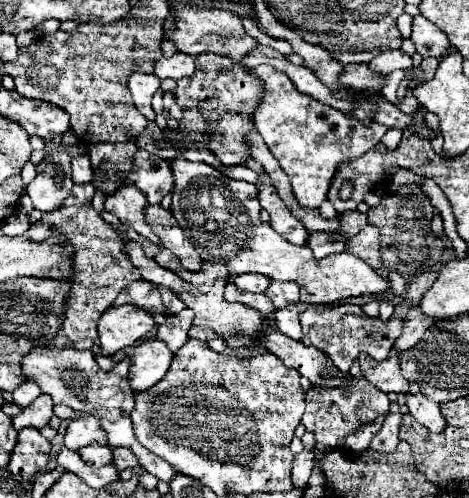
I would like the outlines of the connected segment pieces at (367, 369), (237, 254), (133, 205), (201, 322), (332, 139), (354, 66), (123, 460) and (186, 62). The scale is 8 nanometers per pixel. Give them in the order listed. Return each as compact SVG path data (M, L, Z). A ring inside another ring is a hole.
M392 349L390 355L378 363L374 359L370 359L370 355L358 355L360 361L360 369L362 375L380 391L384 393L408 393L410 383L402 377L400 373L400 363L398 363L398 353Z
M184 157L172 159L172 171L176 179L172 213L204 261L222 261L230 275L260 273L274 281L294 281L300 285L300 301L304 303L334 303L388 289L386 279L352 253L328 255L316 261L306 245L298 247L282 239L260 219L256 185L230 179L212 165L192 163Z
M126 185L122 189L118 189L114 195L106 197L106 211L114 213L124 225L132 227L134 231L138 231L142 237L150 239L156 245L162 245L162 241L158 239L158 235L152 233L152 227L146 223L146 195L142 195L142 191L138 191L132 185Z
M218 279L210 293L200 293L196 289L182 289L178 295L186 303L186 307L190 307L194 311L194 325L208 327L208 329L216 331L218 335L222 335L226 339L230 351L238 349L238 347L256 345L258 331L262 331L262 327L264 327L262 315L258 311L242 305L242 303L228 303L224 299L224 287L226 287L226 279Z
M258 65L256 69L252 69L252 73L256 73L264 81L262 99L252 115L254 127L260 131L264 143L290 177L292 191L298 203L302 207L316 209L326 199L336 167L342 161L356 159L370 147L378 145L382 141L382 135L386 133L386 127L376 121L360 123L360 119L352 119L352 115L346 115L318 103L308 95L302 95L300 91L296 91L288 75L276 71L274 67Z
M350 63L342 69L342 73L338 75L338 83L350 89L372 89L372 91L380 91L384 81L384 75L374 73L368 69L366 63Z
M116 447L116 449L112 449L112 453L114 453L114 467L118 471L122 471L126 467L132 467L130 459L134 459L134 453L128 447Z
M176 51L172 57L162 57L156 61L154 67L154 75L158 75L160 79L172 77L172 79L180 79L180 77L190 77L196 71L196 55L186 55Z

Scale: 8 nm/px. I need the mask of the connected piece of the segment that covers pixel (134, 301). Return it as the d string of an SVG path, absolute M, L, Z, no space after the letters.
M136 281L136 283L130 283L128 287L124 287L120 291L120 295L116 297L114 305L134 305L134 307L140 307L140 309L146 309L146 311L158 311L162 315L168 315L164 303L162 303L162 297L160 297L160 291L158 291L158 285L150 283L150 281Z

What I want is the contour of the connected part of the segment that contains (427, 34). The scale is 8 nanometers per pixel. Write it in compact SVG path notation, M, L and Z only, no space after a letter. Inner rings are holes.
M422 15L414 17L412 37L410 39L416 45L416 53L420 53L422 57L436 57L436 59L440 59L450 49L448 37L434 23L430 23Z

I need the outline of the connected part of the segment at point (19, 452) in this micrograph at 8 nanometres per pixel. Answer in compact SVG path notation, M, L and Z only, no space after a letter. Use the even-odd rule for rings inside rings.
M24 427L18 431L18 443L12 451L12 459L8 463L8 469L12 473L22 475L24 479L30 479L32 475L46 469L50 459L50 441L40 435L38 429Z

